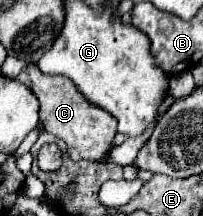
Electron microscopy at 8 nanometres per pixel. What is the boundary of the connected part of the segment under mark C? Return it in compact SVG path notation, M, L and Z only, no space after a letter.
M27 65L19 75L17 81L27 85L41 103L41 123L43 131L59 137L67 145L67 153L73 161L89 159L89 161L103 161L105 155L111 151L111 141L117 133L117 121L101 107L89 103L67 77L51 77L41 73L37 65Z

